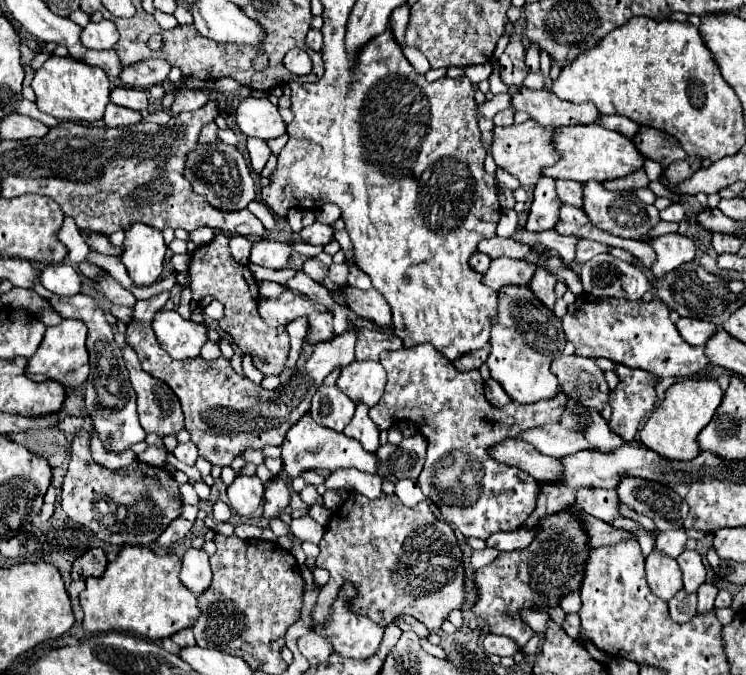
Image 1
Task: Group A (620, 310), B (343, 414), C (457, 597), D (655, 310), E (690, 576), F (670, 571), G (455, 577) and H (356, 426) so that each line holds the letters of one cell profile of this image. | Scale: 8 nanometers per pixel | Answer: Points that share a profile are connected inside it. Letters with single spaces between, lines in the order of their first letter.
A D
B
C G
E
F
H

